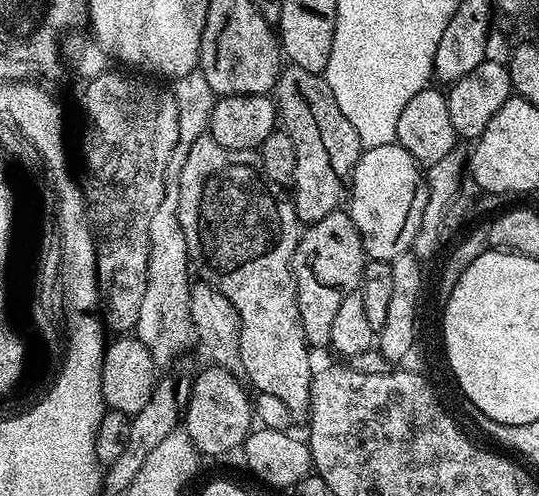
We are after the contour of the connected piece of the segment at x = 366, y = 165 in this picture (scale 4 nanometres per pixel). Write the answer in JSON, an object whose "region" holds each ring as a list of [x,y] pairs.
{"region":[[[400,143],[362,150],[361,160],[355,165],[347,210],[365,242],[366,256],[373,261],[392,261],[401,255],[410,254],[420,226],[423,225],[428,200],[426,172]]]}

